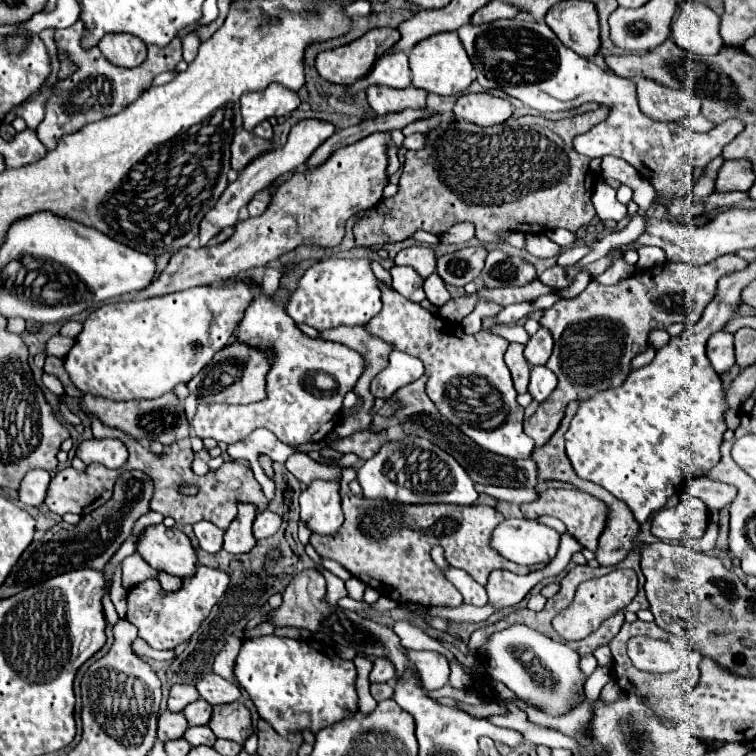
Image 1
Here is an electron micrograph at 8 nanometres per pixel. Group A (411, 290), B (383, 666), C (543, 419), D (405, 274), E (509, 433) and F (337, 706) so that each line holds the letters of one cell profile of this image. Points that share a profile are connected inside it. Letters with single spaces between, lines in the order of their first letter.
A D
B
C
E
F

